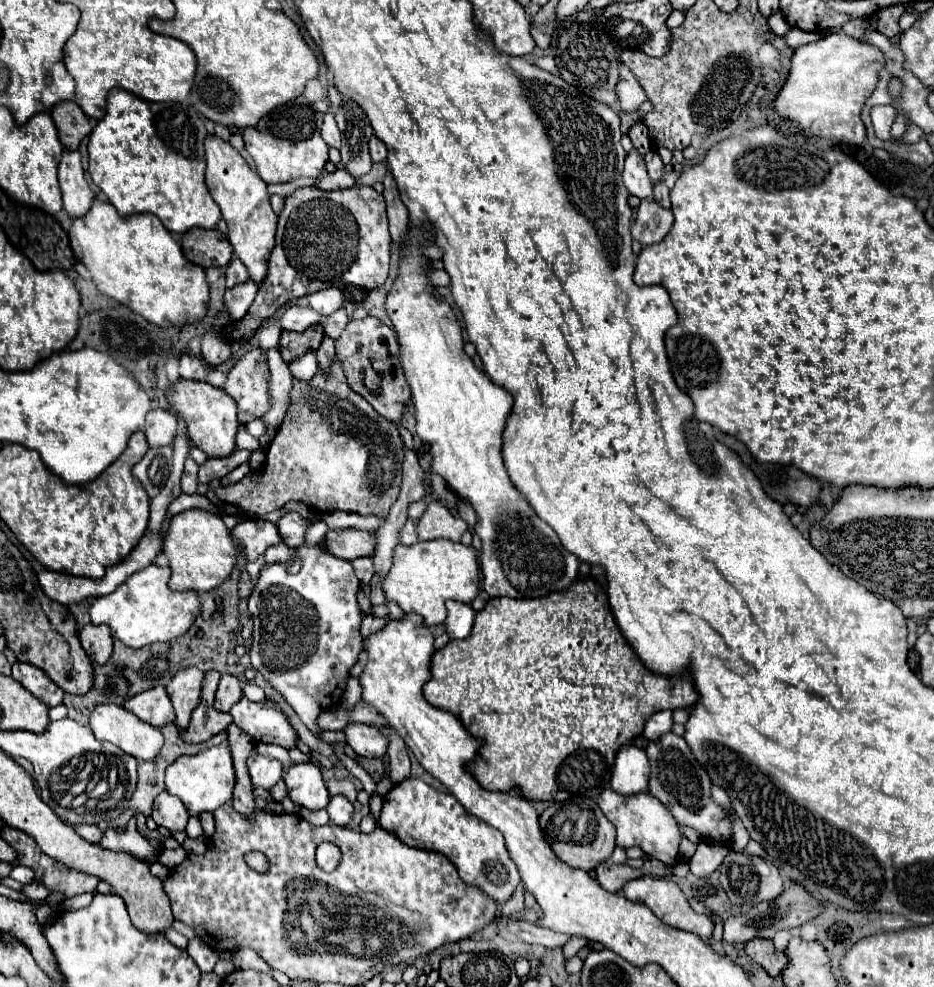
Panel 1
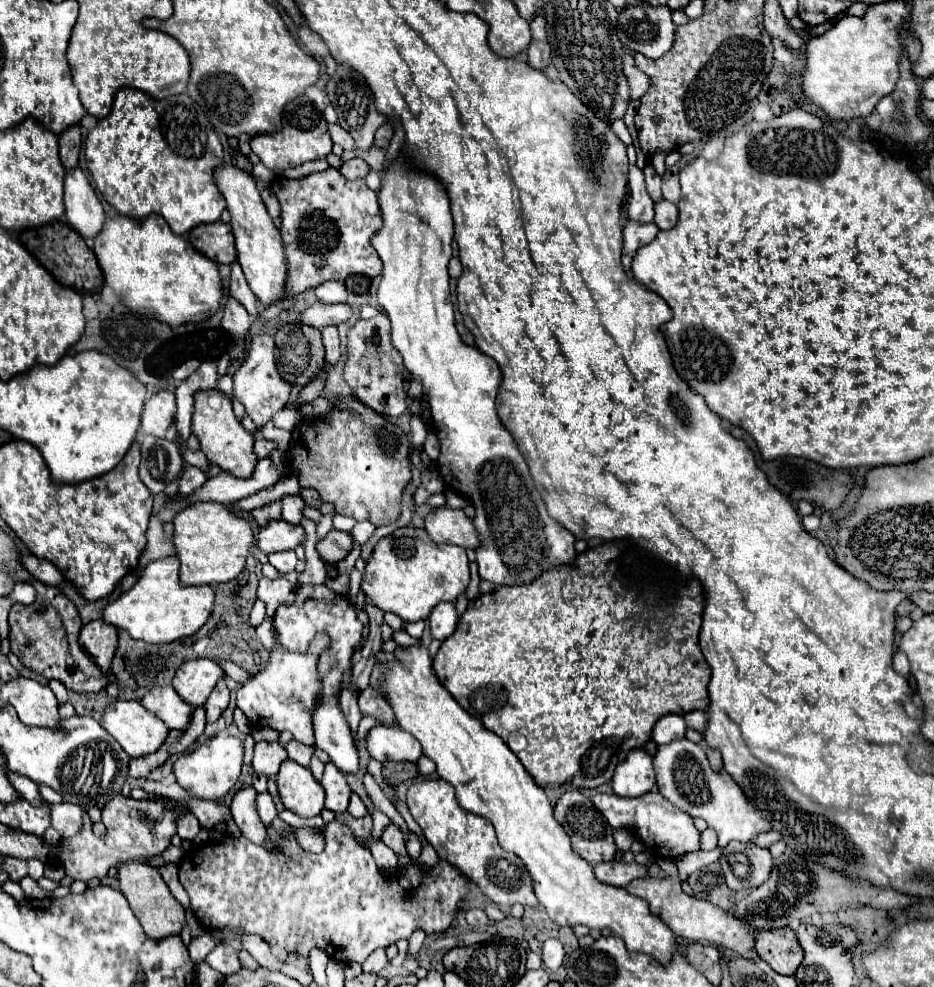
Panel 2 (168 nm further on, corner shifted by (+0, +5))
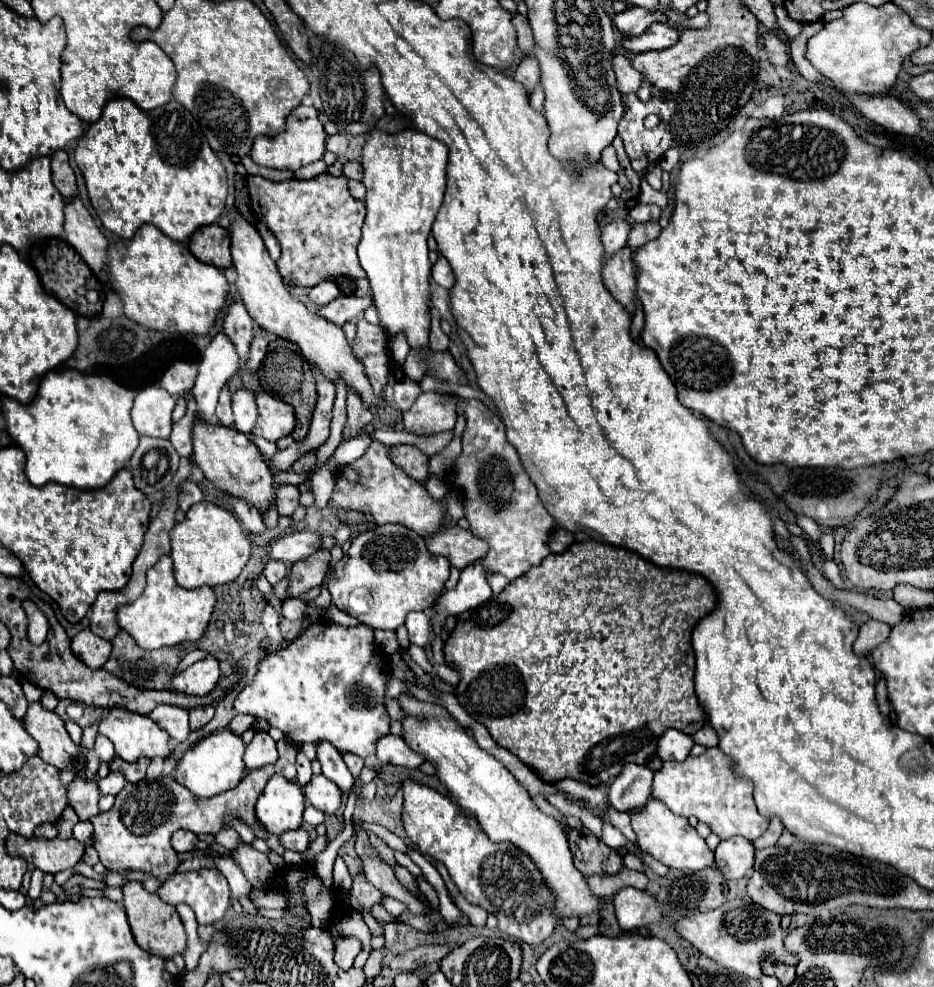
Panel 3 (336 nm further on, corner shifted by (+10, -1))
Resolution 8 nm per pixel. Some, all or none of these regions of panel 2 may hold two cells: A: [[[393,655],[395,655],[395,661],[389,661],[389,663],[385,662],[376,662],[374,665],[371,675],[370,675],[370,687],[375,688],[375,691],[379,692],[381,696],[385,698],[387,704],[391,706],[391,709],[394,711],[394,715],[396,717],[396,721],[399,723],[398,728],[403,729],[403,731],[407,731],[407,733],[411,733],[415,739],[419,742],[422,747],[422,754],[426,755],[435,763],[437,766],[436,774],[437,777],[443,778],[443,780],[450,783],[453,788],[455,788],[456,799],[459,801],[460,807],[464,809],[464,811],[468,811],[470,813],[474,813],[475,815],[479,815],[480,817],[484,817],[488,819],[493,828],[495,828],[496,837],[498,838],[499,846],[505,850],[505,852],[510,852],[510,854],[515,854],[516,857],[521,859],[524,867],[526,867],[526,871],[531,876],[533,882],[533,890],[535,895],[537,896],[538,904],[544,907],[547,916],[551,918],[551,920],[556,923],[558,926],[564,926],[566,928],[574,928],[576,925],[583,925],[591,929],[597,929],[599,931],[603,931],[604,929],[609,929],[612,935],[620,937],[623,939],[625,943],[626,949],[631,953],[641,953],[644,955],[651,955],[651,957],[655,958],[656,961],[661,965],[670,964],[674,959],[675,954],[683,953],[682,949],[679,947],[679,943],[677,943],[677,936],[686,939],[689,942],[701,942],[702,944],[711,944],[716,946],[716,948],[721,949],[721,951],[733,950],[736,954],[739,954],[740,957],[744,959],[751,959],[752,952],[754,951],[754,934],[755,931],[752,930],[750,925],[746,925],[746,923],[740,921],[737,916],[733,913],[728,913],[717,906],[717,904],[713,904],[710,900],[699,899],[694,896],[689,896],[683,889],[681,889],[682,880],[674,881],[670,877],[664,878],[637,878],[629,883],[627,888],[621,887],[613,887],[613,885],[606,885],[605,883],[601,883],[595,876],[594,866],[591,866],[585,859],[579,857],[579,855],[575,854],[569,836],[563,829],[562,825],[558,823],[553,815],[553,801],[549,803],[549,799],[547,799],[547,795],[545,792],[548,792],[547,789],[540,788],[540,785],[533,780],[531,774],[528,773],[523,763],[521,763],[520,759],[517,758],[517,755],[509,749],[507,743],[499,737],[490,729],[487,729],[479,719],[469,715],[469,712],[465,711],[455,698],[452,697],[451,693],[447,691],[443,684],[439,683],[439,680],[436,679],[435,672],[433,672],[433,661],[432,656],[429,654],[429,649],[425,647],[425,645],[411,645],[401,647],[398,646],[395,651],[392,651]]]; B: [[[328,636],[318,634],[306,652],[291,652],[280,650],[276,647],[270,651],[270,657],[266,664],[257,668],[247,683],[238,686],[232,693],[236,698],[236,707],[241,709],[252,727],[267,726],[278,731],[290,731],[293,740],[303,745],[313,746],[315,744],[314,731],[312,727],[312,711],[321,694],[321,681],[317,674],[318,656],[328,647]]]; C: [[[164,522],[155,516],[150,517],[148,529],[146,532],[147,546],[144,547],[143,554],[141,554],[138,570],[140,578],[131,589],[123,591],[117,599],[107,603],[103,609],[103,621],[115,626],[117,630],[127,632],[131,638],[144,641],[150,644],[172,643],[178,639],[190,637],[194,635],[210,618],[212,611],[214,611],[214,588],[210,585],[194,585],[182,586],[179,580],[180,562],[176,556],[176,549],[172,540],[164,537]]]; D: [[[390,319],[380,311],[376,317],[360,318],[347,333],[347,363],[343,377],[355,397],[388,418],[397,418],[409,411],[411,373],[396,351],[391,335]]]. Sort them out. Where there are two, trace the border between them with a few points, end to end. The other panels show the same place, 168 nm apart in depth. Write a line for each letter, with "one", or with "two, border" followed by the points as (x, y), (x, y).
A: two, border (625, 888), (635, 896), (642, 898), (648, 904), (650, 910), (676, 936)
B: one
C: two, border (175, 556), (169, 555), (155, 558), (140, 571)
D: one

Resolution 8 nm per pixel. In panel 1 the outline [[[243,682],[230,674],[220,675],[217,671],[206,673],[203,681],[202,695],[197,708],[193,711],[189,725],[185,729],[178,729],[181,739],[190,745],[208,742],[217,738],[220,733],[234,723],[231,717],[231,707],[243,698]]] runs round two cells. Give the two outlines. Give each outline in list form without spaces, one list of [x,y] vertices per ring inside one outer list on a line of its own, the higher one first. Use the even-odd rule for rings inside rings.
[[[217,671],[206,673],[201,699],[193,711],[189,725],[185,729],[178,729],[179,736],[186,744],[201,744],[215,739],[234,723],[231,713],[216,711],[213,706],[219,679]]]
[[[230,674],[220,675],[213,706],[216,711],[230,713],[231,707],[243,698],[243,682]]]

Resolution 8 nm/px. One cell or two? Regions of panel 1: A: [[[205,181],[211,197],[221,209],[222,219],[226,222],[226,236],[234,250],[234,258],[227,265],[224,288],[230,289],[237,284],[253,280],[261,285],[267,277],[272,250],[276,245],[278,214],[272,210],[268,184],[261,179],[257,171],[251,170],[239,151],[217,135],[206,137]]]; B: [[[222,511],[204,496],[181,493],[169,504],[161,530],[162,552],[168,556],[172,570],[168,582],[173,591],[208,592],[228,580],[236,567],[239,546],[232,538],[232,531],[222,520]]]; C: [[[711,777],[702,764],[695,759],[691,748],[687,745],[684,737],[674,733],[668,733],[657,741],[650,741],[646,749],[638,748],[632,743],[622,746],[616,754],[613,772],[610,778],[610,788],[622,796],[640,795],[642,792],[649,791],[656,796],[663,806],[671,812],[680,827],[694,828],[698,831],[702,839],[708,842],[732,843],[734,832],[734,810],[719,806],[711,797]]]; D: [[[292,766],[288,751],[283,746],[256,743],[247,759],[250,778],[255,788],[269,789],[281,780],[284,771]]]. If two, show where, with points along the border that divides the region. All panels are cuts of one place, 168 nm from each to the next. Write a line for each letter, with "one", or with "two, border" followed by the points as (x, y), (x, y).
A: two, border (234, 257), (242, 263), (249, 279)
B: two, border (221, 515), (199, 507), (180, 511), (170, 520), (163, 541)
C: two, border (646, 749), (645, 753), (649, 763), (648, 790)
D: two, border (254, 751), (278, 759), (282, 763), (284, 770)

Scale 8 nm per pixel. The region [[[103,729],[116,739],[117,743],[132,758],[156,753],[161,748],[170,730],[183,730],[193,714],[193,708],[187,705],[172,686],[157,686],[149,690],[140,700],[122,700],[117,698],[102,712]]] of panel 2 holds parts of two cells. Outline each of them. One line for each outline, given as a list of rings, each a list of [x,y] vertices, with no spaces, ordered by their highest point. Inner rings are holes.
[[[157,686],[149,690],[139,703],[161,719],[169,730],[186,729],[193,714],[193,708],[179,697],[172,686]]]
[[[117,698],[113,703],[110,703],[109,707],[105,707],[102,714],[100,725],[113,739],[116,739],[117,743],[132,758],[156,753],[170,731],[161,719],[143,708],[139,700]]]

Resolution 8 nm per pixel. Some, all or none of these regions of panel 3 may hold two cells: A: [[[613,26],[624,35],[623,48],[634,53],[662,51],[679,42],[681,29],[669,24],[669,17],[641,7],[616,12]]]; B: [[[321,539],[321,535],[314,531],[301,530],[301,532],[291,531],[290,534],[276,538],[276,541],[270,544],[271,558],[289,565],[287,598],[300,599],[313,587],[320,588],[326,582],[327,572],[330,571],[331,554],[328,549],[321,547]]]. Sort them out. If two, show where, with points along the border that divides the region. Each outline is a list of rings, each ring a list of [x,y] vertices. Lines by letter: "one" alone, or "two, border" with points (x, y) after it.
A: two, border (668, 23), (653, 22), (640, 34), (624, 37)
B: two, border (321, 548), (305, 557), (289, 565)

